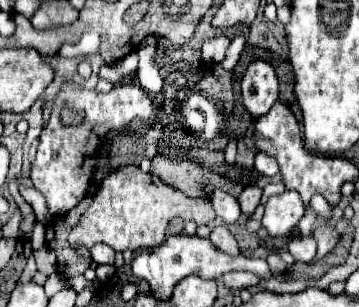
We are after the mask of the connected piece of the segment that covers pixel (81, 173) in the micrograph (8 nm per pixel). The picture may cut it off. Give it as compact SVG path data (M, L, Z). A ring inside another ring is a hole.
M119 84L109 92L81 89L72 86L73 92L67 96L57 96L53 112L49 116L49 122L41 130L39 146L35 160L31 162L31 182L33 186L47 198L49 212L53 216L63 216L69 210L73 210L87 194L87 188L91 184L91 176L95 170L93 156L97 152L102 140L109 130L115 130L115 126L127 126L135 118L147 120L153 114L153 98L137 84ZM63 104L71 110L84 110L85 120L79 128L65 128L61 124L59 112Z

